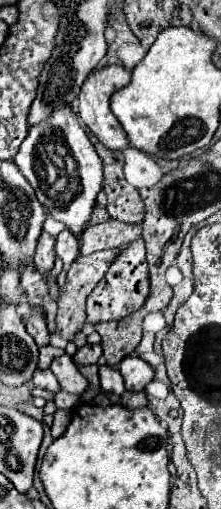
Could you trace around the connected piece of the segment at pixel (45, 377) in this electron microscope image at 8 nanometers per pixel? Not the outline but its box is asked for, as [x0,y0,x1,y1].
[31,370,61,392]

